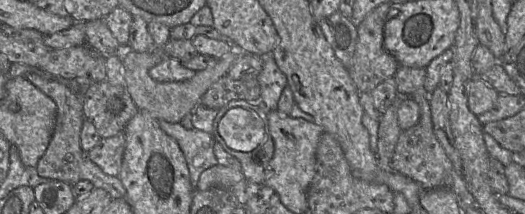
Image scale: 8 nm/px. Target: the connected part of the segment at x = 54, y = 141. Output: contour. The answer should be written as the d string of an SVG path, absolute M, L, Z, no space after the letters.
M28 73L26 78L49 96L57 106L54 131L45 153L37 163L37 173L41 177L64 181L73 186L80 180L80 171L86 154L80 145L80 132L85 119L82 97L64 81L46 79L36 73Z

